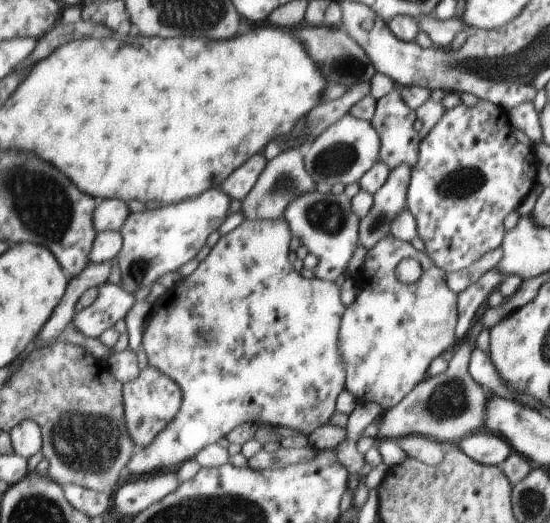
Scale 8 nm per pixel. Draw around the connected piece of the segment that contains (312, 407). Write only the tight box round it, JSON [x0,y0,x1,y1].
[125,217,346,479]

